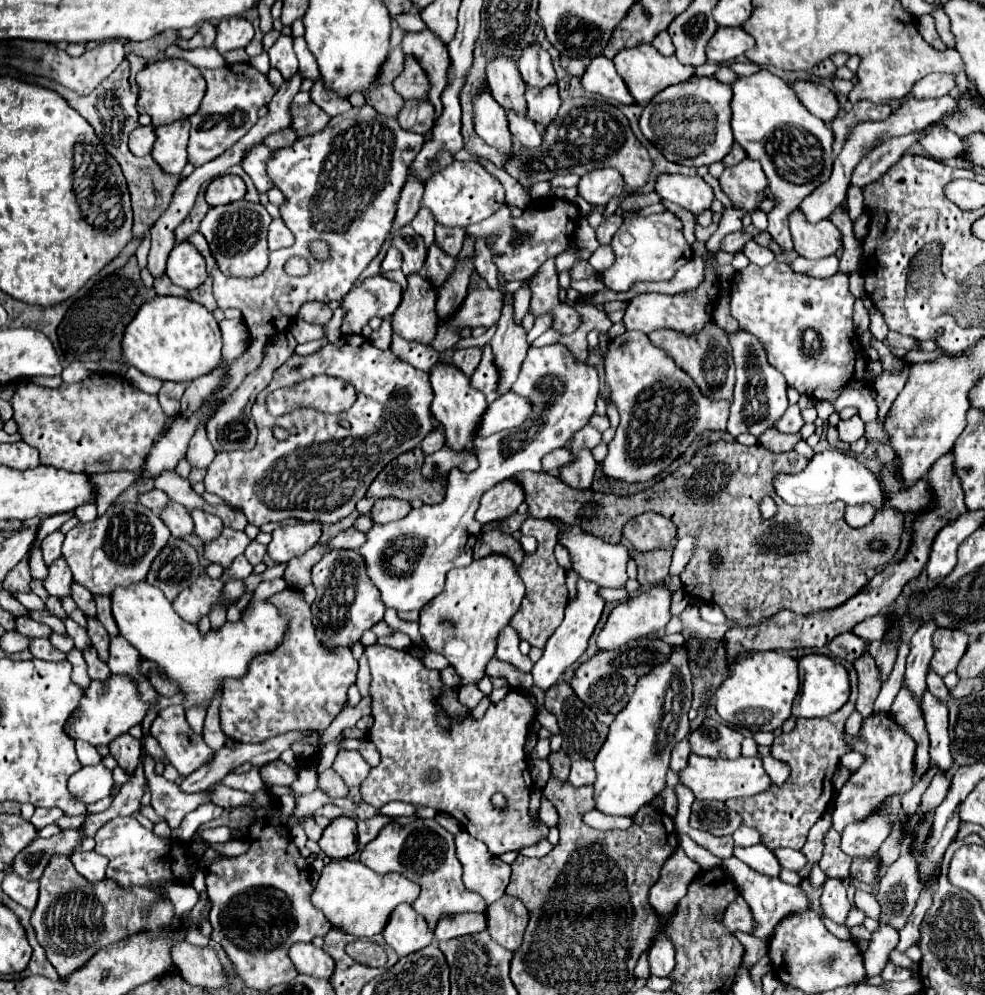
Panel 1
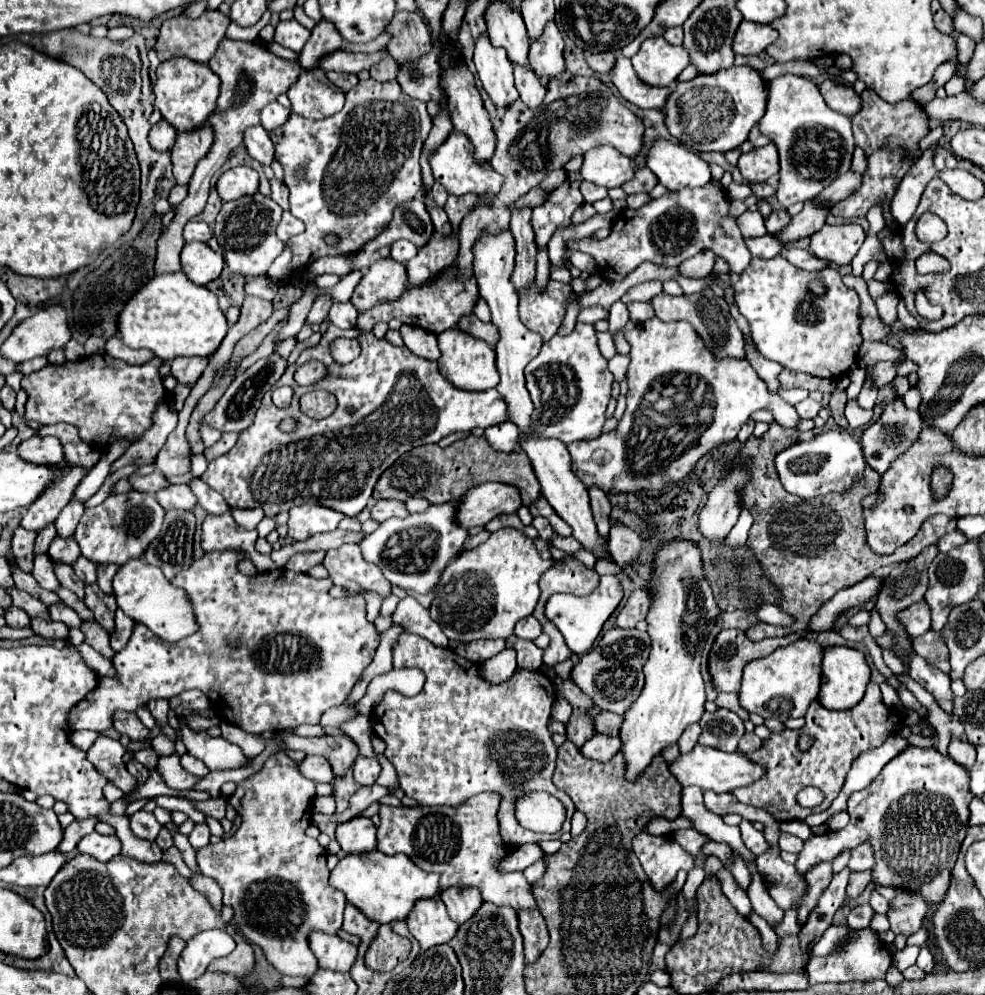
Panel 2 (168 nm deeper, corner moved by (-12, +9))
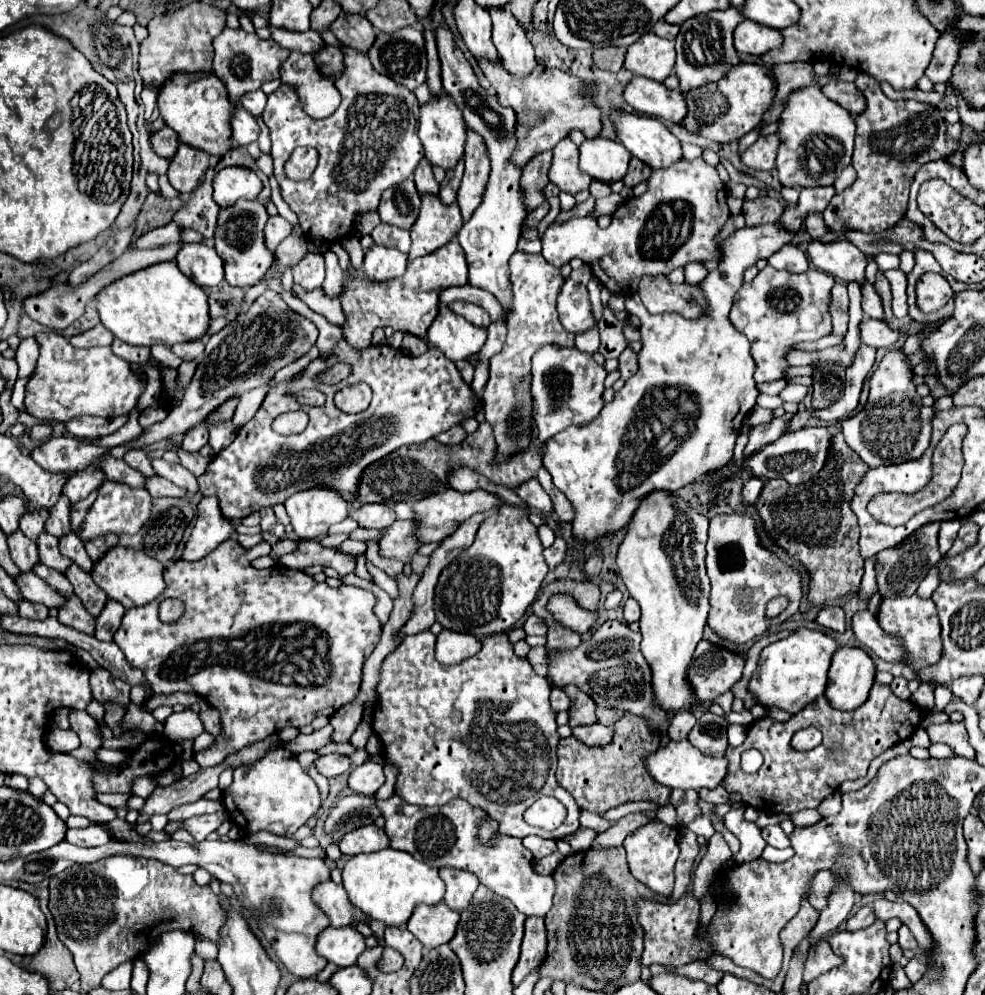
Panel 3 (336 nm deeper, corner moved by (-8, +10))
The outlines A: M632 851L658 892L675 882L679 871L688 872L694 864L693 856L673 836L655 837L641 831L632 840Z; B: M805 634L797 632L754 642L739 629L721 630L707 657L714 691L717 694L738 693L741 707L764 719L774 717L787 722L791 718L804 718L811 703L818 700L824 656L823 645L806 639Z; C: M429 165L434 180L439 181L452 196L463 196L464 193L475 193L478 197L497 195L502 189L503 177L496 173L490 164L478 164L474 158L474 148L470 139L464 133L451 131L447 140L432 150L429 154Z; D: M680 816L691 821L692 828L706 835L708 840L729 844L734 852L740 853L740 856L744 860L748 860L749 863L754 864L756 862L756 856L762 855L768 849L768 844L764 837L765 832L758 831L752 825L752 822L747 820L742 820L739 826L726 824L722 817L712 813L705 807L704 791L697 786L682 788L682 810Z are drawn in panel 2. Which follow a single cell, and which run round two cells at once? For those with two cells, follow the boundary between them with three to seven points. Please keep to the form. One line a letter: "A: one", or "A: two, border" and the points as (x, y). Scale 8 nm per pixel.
A: one
B: two, border (804, 637), (754, 658), (742, 670), (738, 692)
C: one
D: two, border (739, 826), (738, 829), (742, 842), (756, 855)

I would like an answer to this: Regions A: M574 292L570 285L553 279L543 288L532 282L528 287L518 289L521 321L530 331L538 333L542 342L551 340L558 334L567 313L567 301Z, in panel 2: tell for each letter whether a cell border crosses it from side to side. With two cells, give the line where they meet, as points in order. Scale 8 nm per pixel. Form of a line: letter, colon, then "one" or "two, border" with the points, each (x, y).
A: one

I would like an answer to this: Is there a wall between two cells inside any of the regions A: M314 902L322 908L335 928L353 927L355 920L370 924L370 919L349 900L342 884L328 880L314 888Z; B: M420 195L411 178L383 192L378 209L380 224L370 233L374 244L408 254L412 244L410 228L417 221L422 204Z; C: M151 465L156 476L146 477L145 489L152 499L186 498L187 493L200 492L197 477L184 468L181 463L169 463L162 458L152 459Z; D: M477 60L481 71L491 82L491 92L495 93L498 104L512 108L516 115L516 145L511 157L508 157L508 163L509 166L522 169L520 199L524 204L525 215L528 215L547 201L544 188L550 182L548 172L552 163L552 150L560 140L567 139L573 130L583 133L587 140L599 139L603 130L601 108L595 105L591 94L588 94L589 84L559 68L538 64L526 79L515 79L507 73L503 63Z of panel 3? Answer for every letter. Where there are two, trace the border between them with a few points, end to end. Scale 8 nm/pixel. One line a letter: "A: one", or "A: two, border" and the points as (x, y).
A: one
B: two, border (380, 223), (395, 226), (409, 230)
C: two, border (156, 475), (169, 479), (187, 492)
D: two, border (551, 151), (543, 151), (535, 155), (522, 169)

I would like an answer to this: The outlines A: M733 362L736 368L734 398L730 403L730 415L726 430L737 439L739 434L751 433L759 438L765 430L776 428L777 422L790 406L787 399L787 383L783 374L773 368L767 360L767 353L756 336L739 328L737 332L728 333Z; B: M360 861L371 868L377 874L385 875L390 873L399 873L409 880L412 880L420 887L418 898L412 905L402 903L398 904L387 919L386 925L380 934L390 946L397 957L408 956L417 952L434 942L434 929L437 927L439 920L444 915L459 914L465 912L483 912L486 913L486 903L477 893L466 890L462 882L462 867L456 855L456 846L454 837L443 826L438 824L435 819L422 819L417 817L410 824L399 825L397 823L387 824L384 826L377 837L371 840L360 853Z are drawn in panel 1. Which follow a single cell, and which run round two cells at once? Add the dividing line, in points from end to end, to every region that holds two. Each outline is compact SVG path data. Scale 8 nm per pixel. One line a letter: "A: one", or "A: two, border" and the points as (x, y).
A: one
B: two, border (412, 905), (422, 917), (432, 930)

